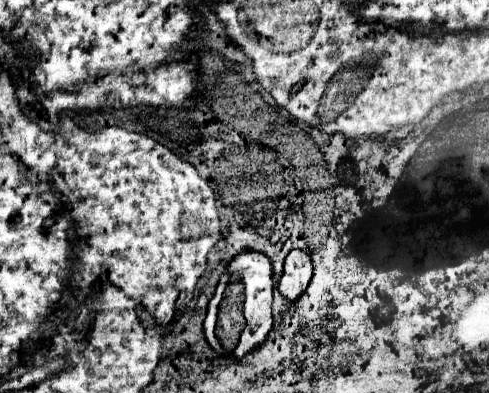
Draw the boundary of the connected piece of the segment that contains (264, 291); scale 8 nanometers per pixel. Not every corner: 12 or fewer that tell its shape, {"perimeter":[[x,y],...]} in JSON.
{"perimeter":[[242,250],[226,266],[246,286],[246,328],[234,358],[242,358],[272,328],[272,262]]}

